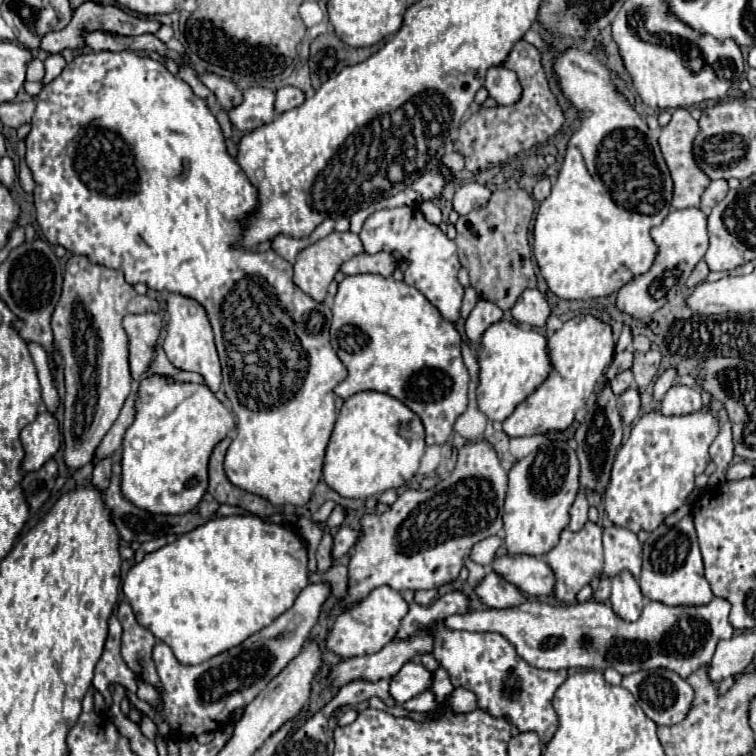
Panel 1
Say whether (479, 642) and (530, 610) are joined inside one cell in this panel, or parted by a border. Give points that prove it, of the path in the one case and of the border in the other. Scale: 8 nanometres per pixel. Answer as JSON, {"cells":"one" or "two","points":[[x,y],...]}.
{"cells":"two","points":[[445,623],[449,629],[454,630],[499,633],[499,635],[503,635],[515,647],[517,653],[525,661]]}

